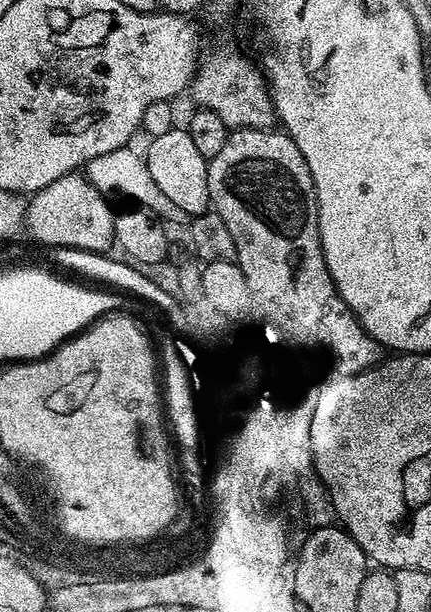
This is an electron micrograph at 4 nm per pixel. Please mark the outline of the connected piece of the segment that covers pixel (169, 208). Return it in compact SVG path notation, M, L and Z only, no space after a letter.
M124 146L113 150L101 157L93 158L86 164L84 174L89 182L102 195L107 197L124 197L126 200L139 206L143 206L147 211L154 213L167 227L165 237L171 244L189 244L191 237L191 223L193 216L184 212L184 209L177 208L175 204L159 188L153 180L152 173L149 172L145 158L138 152L132 150L131 146Z

